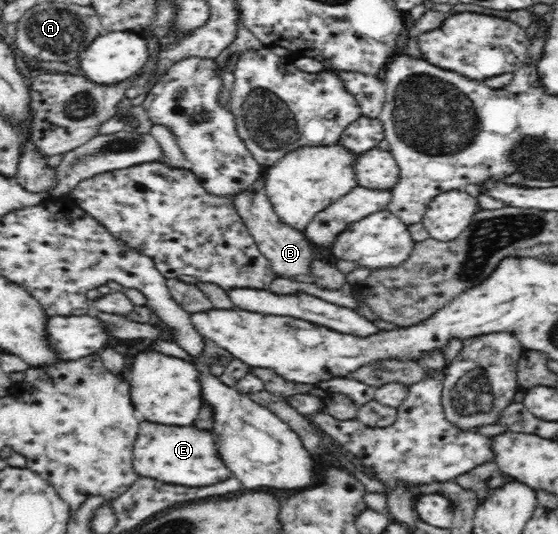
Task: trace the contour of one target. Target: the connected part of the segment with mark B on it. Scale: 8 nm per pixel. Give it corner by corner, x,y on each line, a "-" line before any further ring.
246,189
232,197
233,205
241,216
247,232
256,241
260,252
270,261
272,271
278,277
310,280
310,264
314,260
315,255
311,251
312,244
305,237
304,232
300,233
280,220
280,217
273,209
268,195
263,190
250,191

